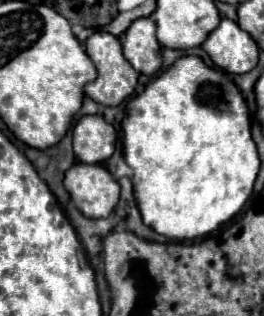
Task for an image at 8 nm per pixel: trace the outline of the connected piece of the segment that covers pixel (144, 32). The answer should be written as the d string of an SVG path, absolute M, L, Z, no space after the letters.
M138 18L122 36L124 58L138 74L152 76L162 66L160 44L156 40L156 24L152 18Z

